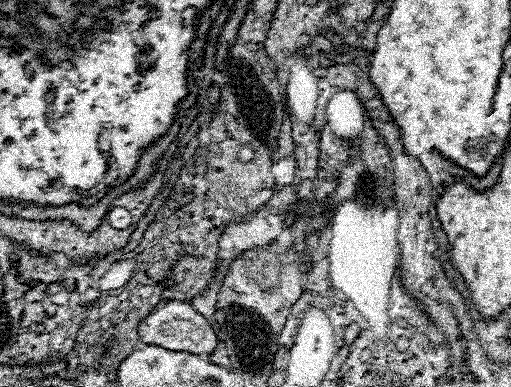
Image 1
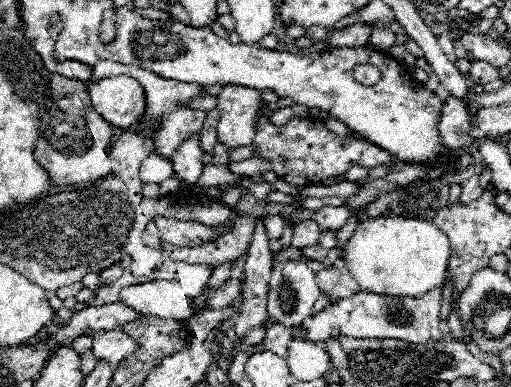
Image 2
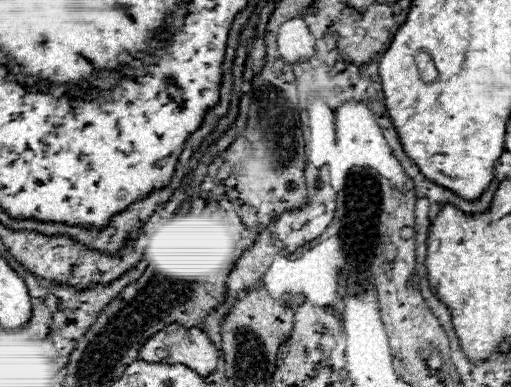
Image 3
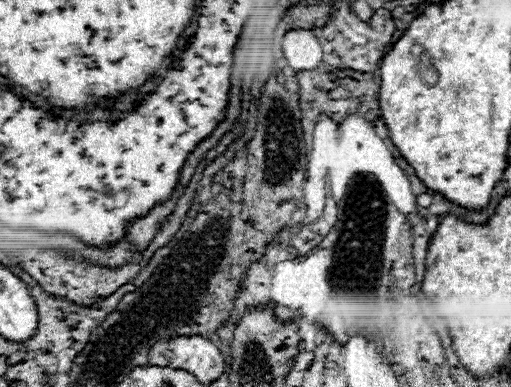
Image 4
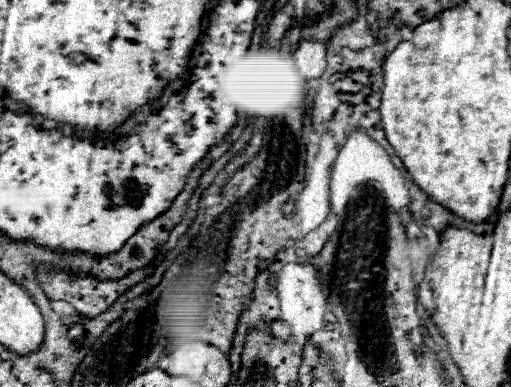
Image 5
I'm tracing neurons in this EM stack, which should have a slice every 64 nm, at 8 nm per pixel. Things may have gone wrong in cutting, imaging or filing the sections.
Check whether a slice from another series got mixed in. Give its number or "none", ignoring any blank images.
2

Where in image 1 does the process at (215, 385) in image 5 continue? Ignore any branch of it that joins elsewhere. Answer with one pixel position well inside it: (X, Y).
(174, 325)

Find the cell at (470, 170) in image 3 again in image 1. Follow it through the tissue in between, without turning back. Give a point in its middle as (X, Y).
(438, 61)

